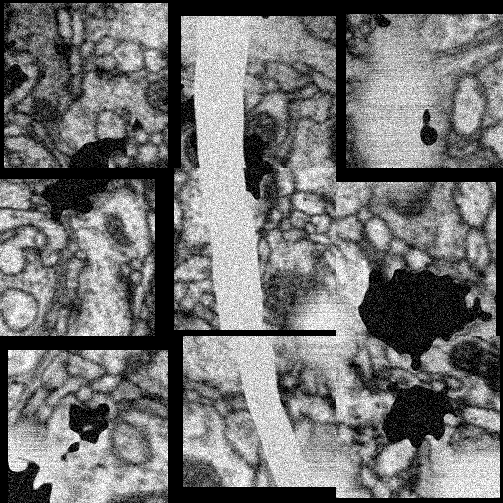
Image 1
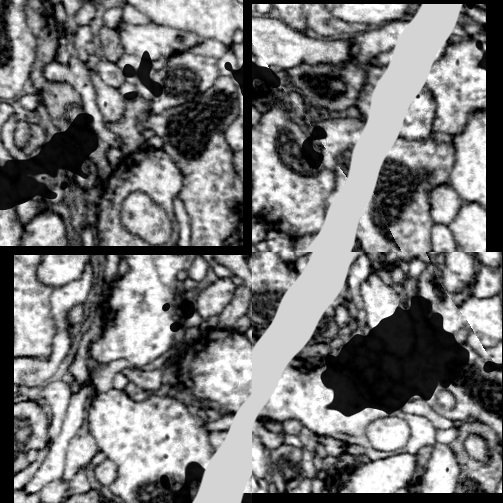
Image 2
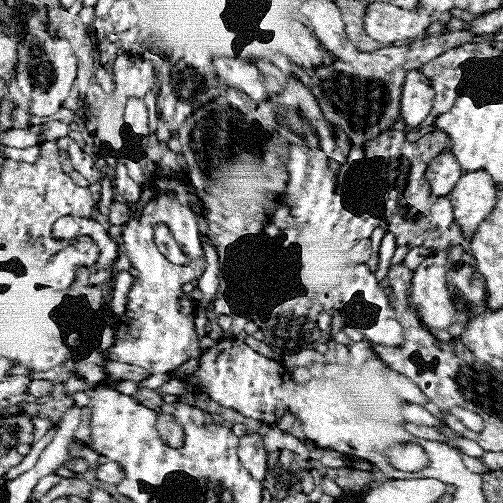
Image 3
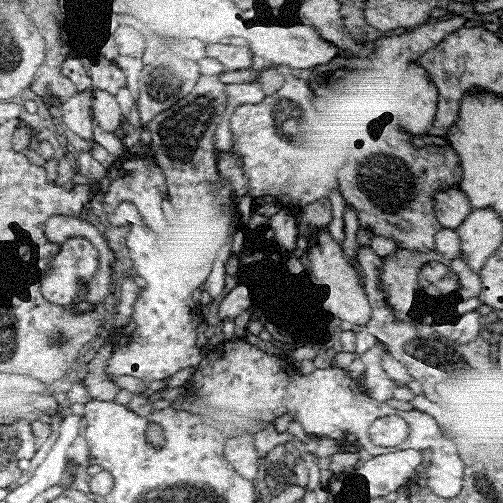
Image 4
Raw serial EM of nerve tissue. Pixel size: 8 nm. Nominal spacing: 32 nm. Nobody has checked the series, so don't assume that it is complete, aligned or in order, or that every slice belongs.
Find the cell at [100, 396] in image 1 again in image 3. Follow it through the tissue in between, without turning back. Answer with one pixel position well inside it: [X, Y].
[147, 397]

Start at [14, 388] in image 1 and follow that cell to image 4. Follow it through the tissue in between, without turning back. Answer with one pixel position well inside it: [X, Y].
[45, 403]

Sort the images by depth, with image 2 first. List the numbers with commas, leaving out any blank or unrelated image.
2, 4, 3, 1

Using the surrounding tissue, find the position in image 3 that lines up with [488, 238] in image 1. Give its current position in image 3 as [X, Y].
[454, 200]

